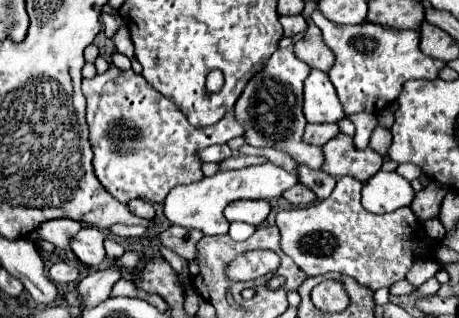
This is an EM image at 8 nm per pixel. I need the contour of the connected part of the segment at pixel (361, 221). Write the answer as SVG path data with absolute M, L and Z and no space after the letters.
M340 176L336 182L334 192L330 198L322 202L314 202L310 206L293 206L290 210L280 210L276 214L276 226L280 228L282 234L282 250L308 274L308 276L318 276L326 272L338 272L346 274L358 280L358 284L368 286L372 290L378 288L390 288L394 282L402 280L406 272L412 268L412 264L420 258L426 257L434 252L434 240L428 238L424 232L420 220L414 216L410 208L400 208L398 212L392 214L372 214L368 212L362 202L360 202L360 192L362 192L362 182L356 182L356 178Z

